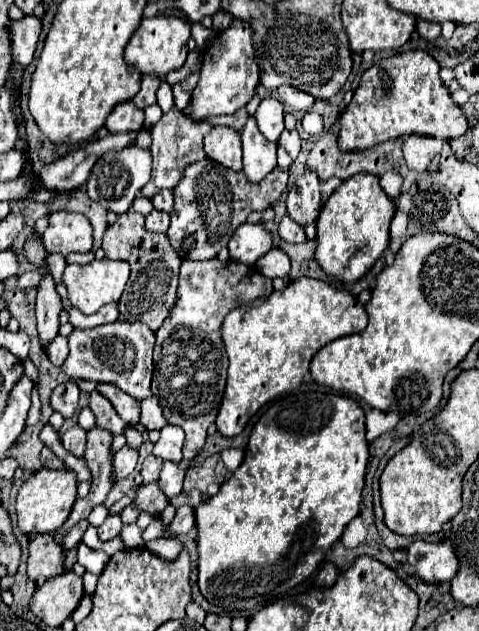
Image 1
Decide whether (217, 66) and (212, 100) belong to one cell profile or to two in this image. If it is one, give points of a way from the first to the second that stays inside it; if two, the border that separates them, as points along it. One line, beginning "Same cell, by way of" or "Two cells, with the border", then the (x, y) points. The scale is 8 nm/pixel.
Same cell, by way of (223, 91)

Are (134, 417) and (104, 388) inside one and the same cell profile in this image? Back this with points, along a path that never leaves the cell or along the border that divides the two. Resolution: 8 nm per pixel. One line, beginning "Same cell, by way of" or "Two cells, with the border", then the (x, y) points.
Same cell, by way of (122, 401)

